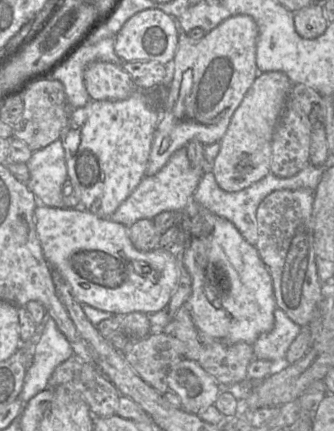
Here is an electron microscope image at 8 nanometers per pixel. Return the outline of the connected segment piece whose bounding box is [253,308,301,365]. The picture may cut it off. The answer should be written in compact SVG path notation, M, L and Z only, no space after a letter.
M276 308L273 329L261 334L253 344L255 359L284 364L286 353L300 332L301 327L290 320L283 310Z

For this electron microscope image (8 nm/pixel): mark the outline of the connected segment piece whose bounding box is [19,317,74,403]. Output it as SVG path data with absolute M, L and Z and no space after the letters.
M51 317L33 347L34 362L26 371L19 399L27 403L39 392L48 389L49 380L58 365L74 355L73 348Z

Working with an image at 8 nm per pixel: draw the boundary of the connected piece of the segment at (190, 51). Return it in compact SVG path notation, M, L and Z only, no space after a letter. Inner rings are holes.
M239 14L229 17L200 40L190 38L179 21L174 21L179 35L173 58L174 74L166 109L152 140L146 176L158 173L174 152L186 147L193 139L205 146L221 141L235 110L259 74L256 64L258 27L251 16ZM188 69L193 71L193 86L187 96L179 96L183 74Z

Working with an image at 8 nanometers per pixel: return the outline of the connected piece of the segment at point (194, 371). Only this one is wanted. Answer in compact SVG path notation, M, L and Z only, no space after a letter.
M182 359L169 371L169 391L178 395L187 412L198 415L215 404L222 386L197 362Z

